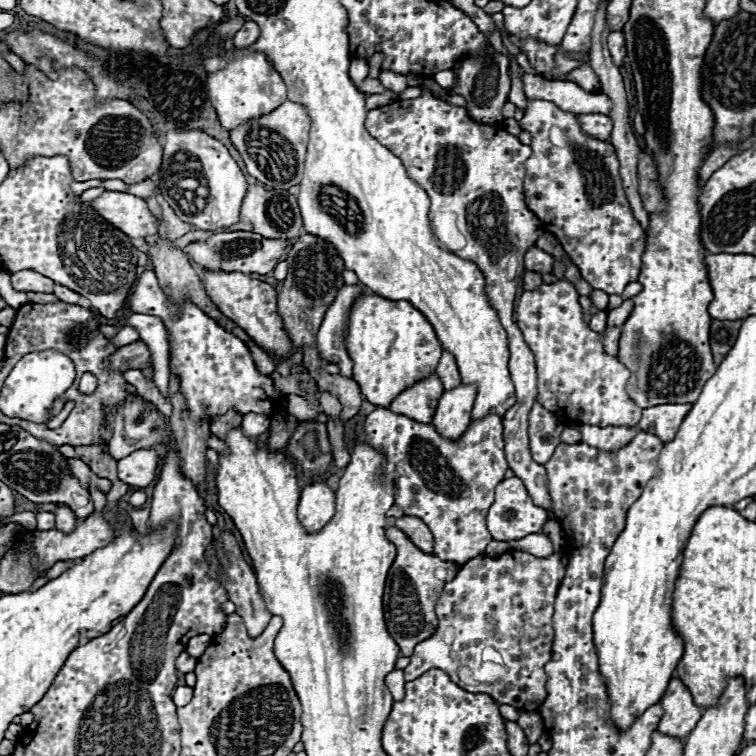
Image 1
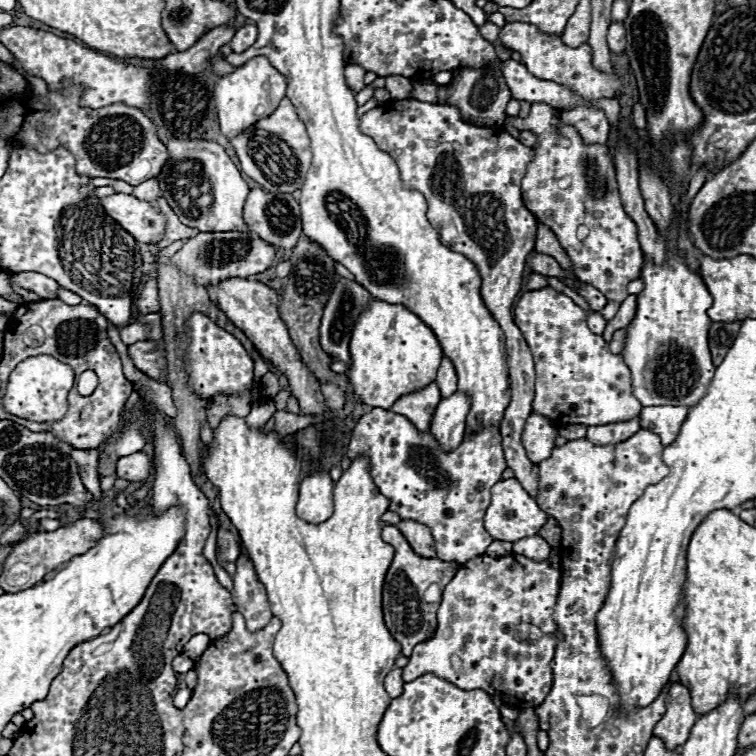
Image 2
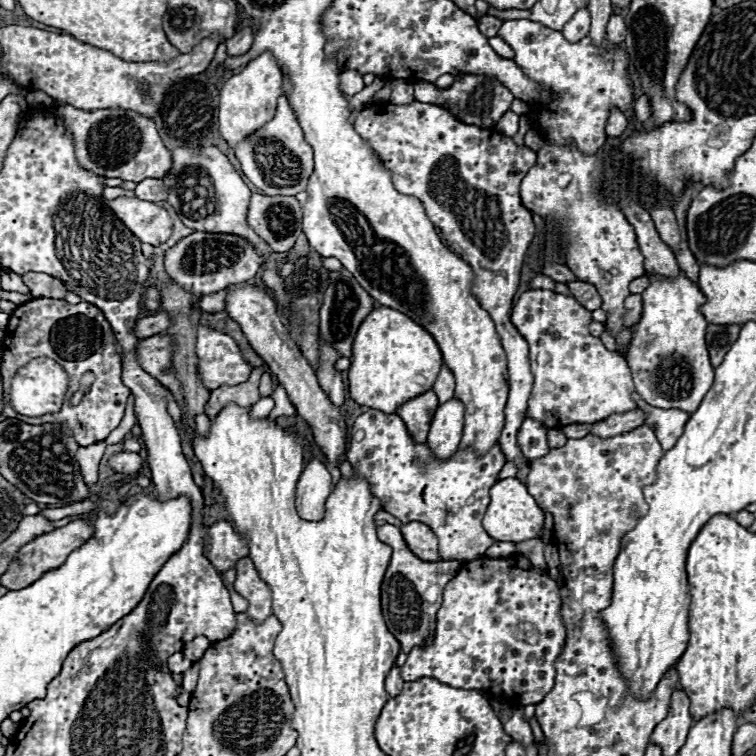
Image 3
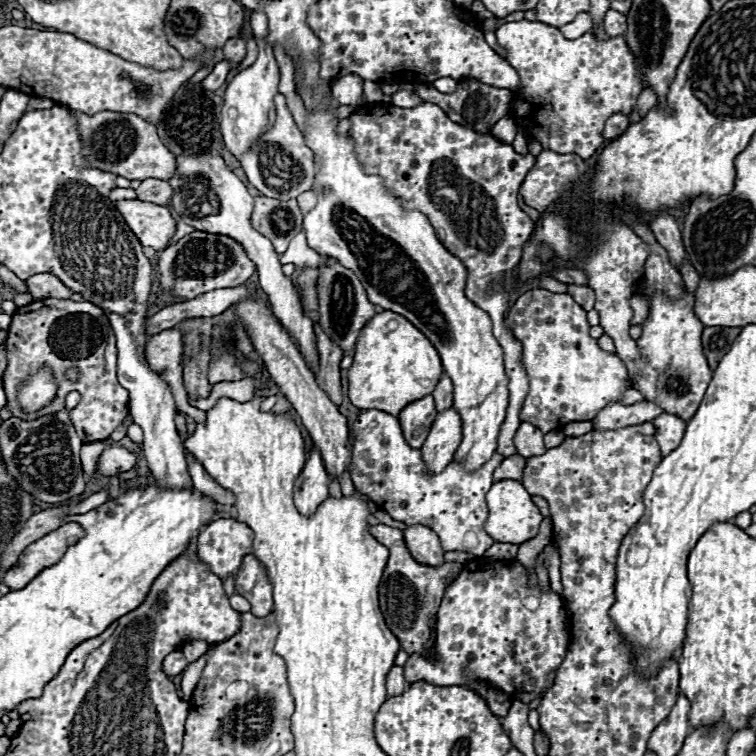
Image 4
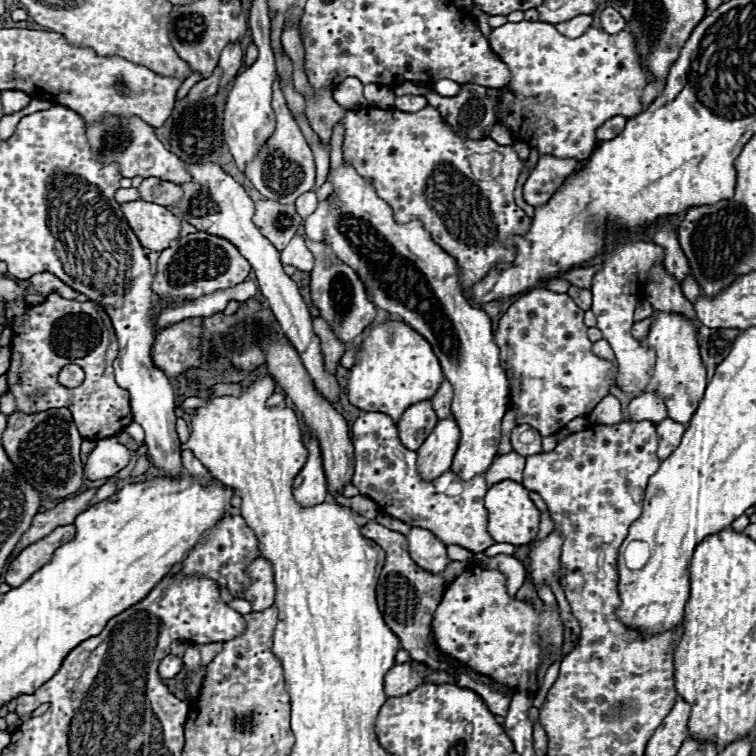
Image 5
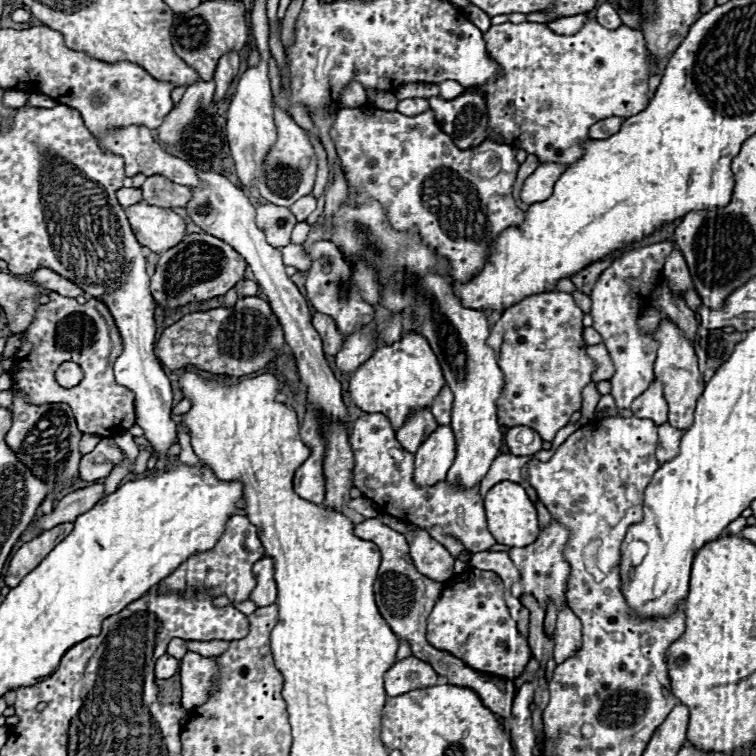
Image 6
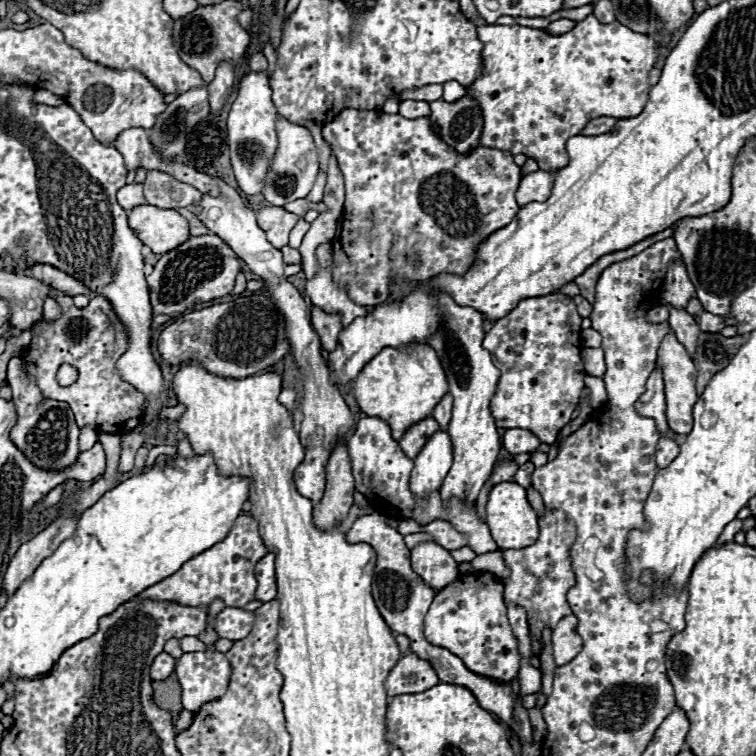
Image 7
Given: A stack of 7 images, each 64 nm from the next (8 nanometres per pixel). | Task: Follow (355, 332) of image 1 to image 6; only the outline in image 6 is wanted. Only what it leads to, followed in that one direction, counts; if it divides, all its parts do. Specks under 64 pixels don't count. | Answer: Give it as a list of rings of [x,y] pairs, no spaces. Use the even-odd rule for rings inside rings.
[[[406,332],[394,344],[382,342],[374,354],[356,372],[352,372],[350,396],[360,410],[386,414],[392,422],[392,428],[398,430],[412,410],[428,408],[444,384],[446,380],[442,376],[442,368],[426,338],[414,332]]]

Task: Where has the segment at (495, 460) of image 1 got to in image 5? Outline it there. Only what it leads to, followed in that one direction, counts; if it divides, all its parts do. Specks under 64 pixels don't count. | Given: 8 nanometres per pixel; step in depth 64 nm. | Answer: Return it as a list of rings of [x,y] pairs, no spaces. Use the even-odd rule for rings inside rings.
[[[382,412],[360,414],[360,418],[352,424],[352,444],[356,460],[352,484],[360,490],[360,494],[372,498],[382,512],[406,522],[408,526],[432,530],[446,546],[462,546],[474,554],[482,554],[494,544],[492,536],[486,530],[486,474],[478,474],[472,480],[462,480],[456,472],[448,470],[432,482],[422,480],[416,466],[416,452],[408,450],[400,442],[394,420]]]

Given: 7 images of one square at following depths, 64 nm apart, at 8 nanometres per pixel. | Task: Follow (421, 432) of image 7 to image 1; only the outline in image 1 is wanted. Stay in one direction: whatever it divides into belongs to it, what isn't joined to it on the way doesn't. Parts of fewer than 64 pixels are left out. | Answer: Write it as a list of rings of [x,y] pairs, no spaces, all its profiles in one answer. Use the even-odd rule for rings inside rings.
[[[432,372],[430,376],[414,382],[410,388],[402,390],[388,408],[396,414],[404,414],[416,422],[428,424],[428,422],[432,422],[432,416],[436,412],[438,398],[442,392],[444,392],[444,386],[442,386],[438,374]]]

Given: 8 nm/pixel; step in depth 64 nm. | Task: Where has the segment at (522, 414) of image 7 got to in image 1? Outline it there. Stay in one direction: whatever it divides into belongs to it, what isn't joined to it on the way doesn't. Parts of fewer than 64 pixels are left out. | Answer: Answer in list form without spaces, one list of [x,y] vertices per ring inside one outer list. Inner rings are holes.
[[[564,278],[554,284],[542,284],[520,296],[516,304],[516,324],[524,334],[524,342],[536,356],[538,402],[560,422],[584,422],[590,426],[636,426],[642,416],[626,394],[630,372],[616,356],[606,356],[596,332],[584,322],[580,294],[576,286]]]

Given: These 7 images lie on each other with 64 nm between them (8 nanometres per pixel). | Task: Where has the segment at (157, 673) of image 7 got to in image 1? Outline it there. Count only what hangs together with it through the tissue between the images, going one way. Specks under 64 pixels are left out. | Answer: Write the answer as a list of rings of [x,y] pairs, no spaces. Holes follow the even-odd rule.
[[[182,652],[180,656],[178,656],[178,660],[176,660],[176,668],[180,670],[180,672],[184,672],[184,674],[188,674],[188,672],[194,672],[194,668],[196,668],[196,658],[192,658],[188,652]]]

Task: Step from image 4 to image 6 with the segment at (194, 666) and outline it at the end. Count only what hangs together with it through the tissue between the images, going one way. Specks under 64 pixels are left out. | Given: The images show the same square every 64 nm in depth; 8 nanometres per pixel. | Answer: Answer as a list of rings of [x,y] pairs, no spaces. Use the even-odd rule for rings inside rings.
[[[190,640],[190,642],[188,642],[188,650],[198,652],[198,654],[202,654],[204,658],[220,656],[226,648],[228,648],[228,642],[226,642],[226,640],[212,640],[212,642],[196,642],[196,640]]]

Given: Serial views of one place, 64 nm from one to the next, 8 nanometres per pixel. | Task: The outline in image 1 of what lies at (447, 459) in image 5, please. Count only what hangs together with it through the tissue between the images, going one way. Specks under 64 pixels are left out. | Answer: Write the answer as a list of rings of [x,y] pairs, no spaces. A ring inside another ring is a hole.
[[[460,384],[446,390],[438,402],[432,424],[444,438],[460,438],[472,422],[472,406],[478,394],[478,384]]]

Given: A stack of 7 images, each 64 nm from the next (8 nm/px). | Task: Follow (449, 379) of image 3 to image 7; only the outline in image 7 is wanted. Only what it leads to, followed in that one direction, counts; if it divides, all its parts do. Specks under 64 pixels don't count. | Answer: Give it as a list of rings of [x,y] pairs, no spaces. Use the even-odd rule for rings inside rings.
[[[446,394],[446,396],[436,404],[436,408],[434,408],[434,412],[432,412],[434,420],[440,424],[442,430],[448,428],[448,422],[450,422],[450,410],[452,410],[452,396]]]

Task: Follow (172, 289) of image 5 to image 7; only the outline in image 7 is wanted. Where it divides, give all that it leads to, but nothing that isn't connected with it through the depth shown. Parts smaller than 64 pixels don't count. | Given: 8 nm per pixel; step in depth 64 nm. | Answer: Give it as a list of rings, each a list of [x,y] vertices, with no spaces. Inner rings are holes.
[[[214,234],[190,236],[178,248],[162,254],[154,266],[154,272],[146,276],[150,288],[152,314],[154,314],[152,330],[162,326],[170,318],[182,316],[182,312],[186,312],[194,304],[226,296],[234,288],[234,280],[240,272],[242,272],[242,260],[234,254],[234,250],[228,244],[224,244]]]

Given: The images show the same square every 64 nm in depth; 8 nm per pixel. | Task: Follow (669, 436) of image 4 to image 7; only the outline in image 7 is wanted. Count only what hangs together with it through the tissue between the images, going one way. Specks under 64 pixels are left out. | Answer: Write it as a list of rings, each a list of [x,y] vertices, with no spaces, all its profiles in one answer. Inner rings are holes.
[[[660,436],[658,448],[656,448],[656,464],[658,464],[658,468],[668,466],[668,462],[672,462],[672,458],[676,458],[678,452],[680,452],[680,446],[676,444],[676,440]]]

